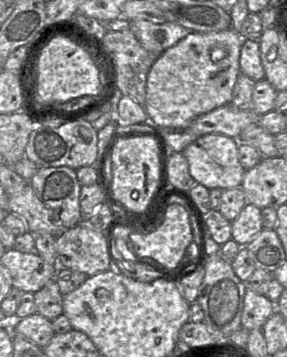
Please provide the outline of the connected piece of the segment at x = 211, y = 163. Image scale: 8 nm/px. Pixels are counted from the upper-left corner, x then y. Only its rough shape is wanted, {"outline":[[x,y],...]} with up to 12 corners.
{"outline":[[205,134],[181,153],[197,184],[241,187],[239,142]]}

